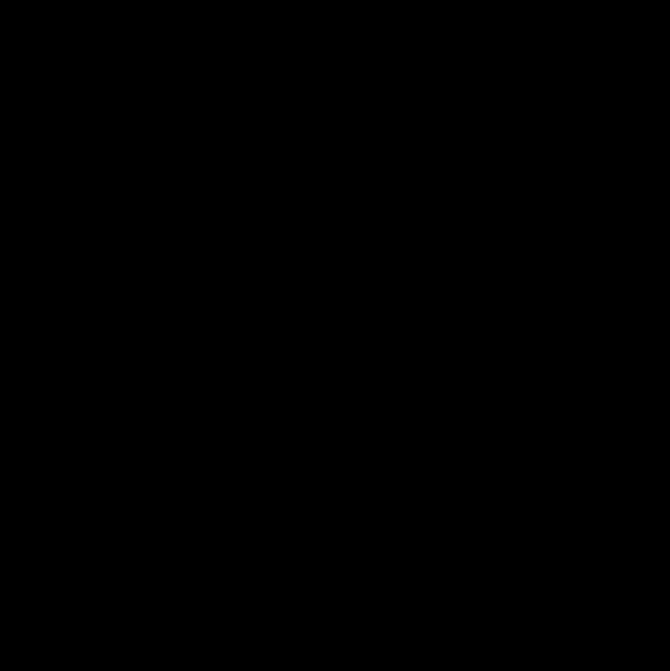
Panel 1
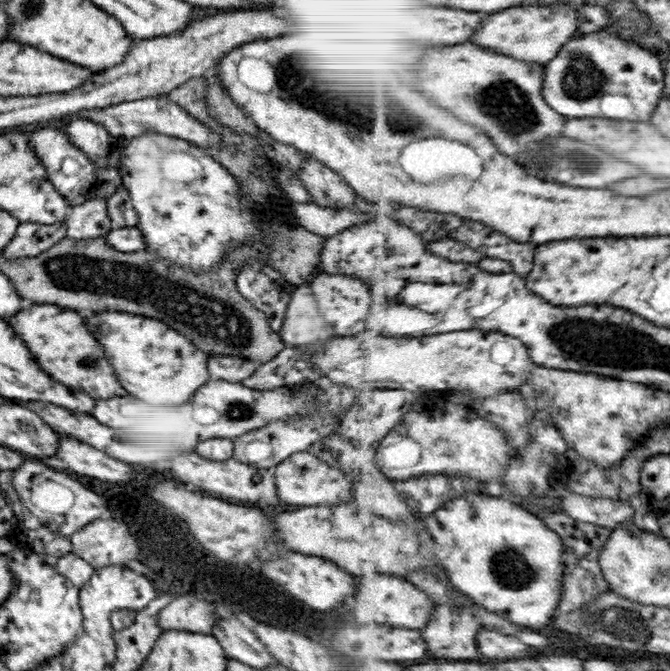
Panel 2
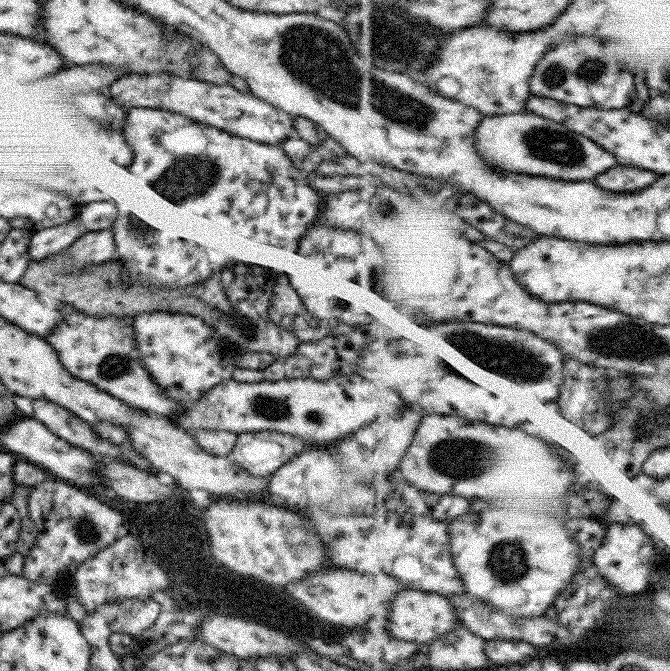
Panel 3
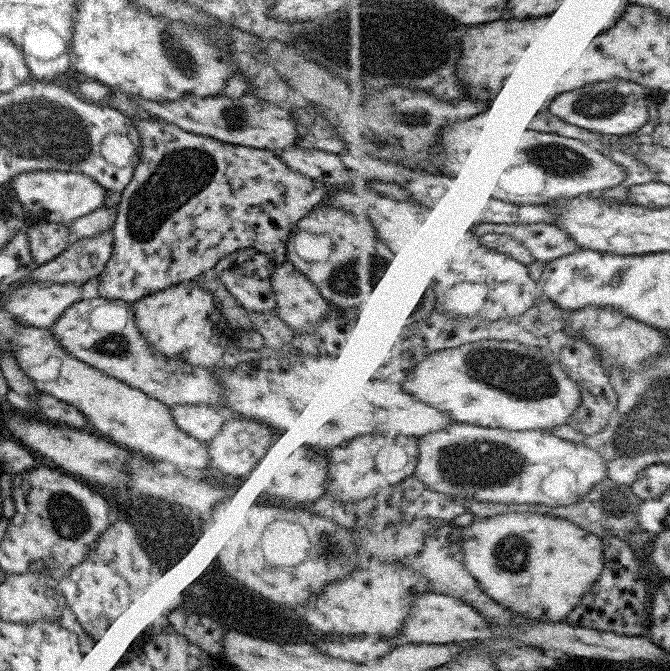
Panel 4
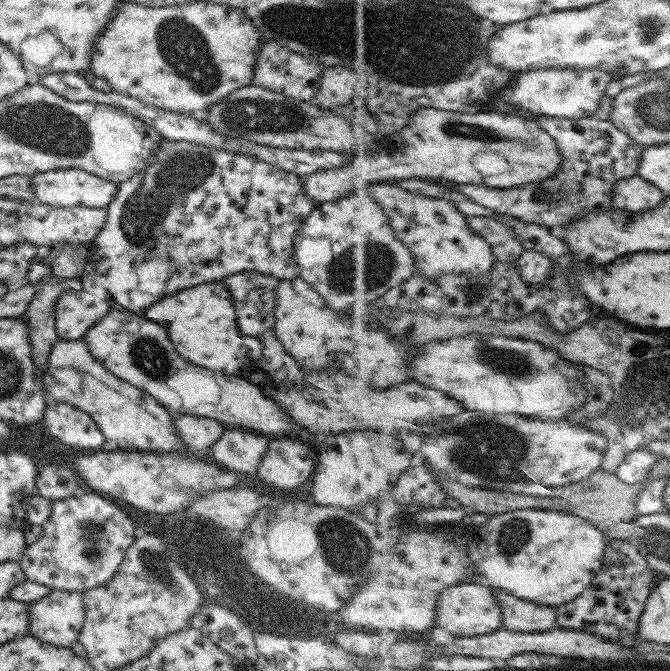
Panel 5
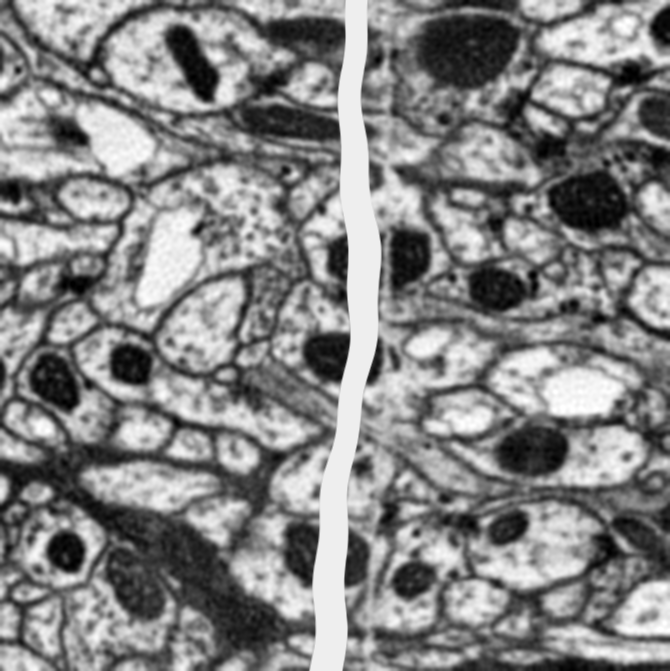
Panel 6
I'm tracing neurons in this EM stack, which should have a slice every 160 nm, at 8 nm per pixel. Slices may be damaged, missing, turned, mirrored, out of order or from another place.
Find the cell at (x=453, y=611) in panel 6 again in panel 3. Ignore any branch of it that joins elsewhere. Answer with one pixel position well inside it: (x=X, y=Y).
(x=417, y=616)

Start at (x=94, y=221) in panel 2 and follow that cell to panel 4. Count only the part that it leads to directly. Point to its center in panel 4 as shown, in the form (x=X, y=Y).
(x=47, y=240)

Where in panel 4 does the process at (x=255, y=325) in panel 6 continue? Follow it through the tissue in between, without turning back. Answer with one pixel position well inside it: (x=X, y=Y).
(x=245, y=274)

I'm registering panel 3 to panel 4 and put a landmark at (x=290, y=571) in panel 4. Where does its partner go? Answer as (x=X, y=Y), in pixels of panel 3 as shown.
(x=298, y=566)

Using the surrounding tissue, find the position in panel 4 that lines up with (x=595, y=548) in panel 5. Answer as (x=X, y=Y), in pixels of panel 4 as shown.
(x=599, y=555)

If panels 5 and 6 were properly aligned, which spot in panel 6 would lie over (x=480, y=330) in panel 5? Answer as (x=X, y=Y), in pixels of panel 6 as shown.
(x=505, y=337)

